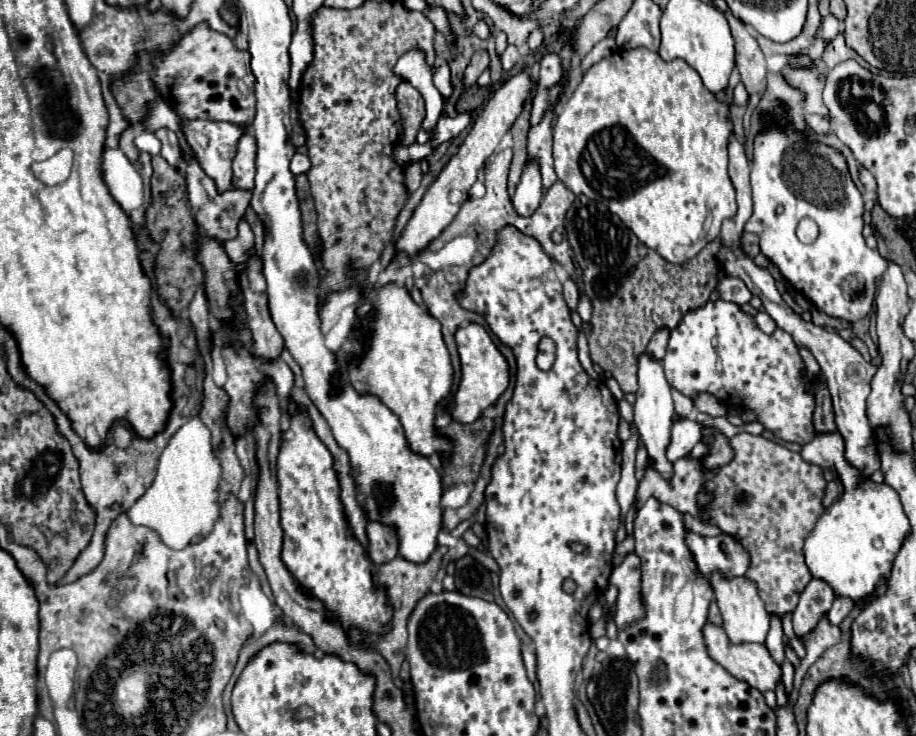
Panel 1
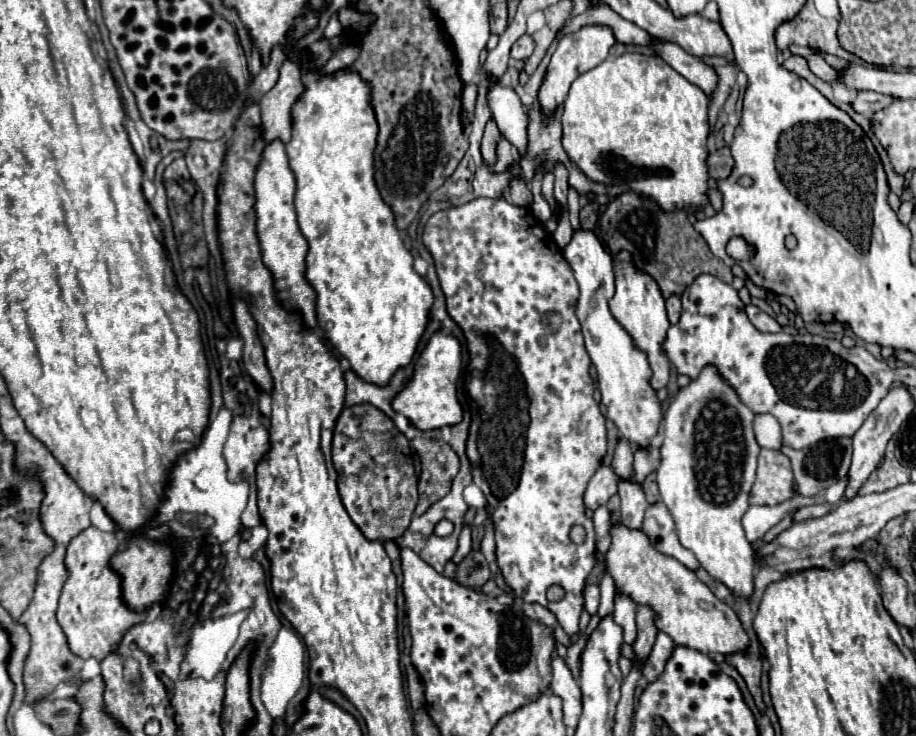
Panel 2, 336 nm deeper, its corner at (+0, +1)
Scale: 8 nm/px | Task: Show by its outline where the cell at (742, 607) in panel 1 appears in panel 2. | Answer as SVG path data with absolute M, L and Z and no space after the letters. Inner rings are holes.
M706 365L696 379L678 391L664 415L664 439L660 445L660 465L656 469L660 499L676 523L680 543L696 555L700 567L740 597L752 595L754 579L754 549L740 523L750 507L748 493L756 481L756 461L760 453L752 421L754 413L738 399L736 391L722 379L718 369Z

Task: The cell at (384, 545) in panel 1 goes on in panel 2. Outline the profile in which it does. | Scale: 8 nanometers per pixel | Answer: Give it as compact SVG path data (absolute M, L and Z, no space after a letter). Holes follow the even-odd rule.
M368 403L344 407L334 427L332 461L338 471L342 503L364 537L388 541L402 537L418 501L418 477L408 439L394 421Z

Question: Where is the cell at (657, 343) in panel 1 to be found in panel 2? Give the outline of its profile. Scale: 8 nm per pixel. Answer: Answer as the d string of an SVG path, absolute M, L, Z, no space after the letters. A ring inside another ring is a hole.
M670 295L670 297L666 299L666 311L668 311L670 323L672 323L672 325L678 323L680 311L682 311L682 307L680 307L680 297L678 297L678 295Z

